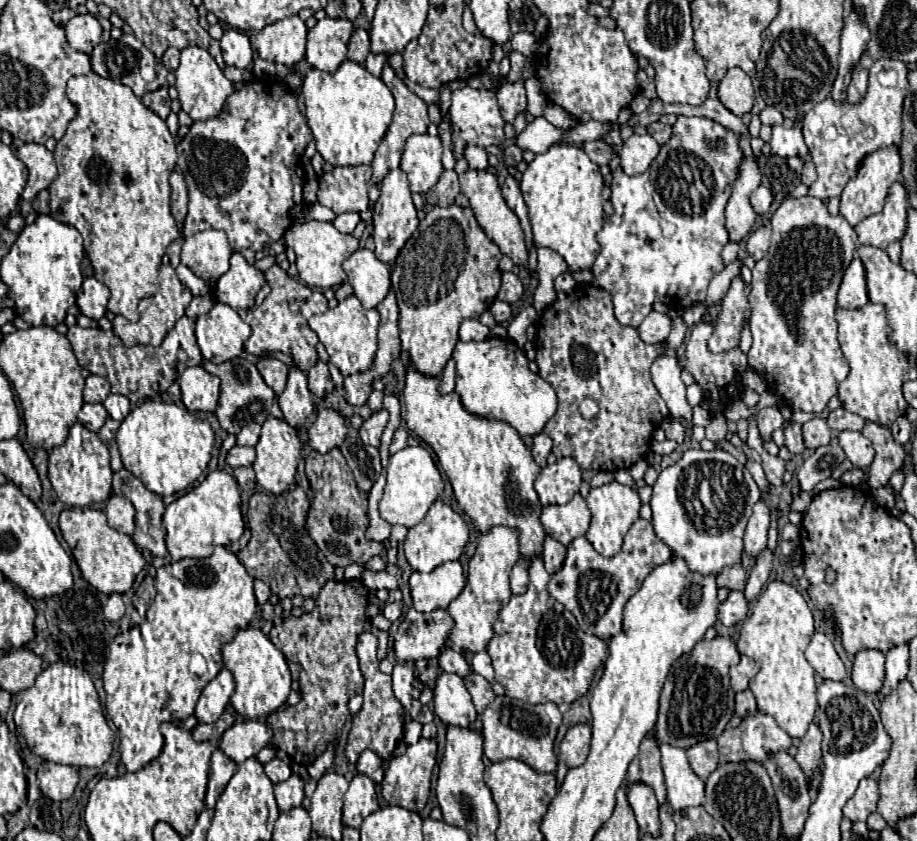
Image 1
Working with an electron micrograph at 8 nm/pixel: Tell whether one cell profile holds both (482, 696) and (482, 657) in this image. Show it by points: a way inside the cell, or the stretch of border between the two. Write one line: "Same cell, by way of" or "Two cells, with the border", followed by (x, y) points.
Two cells, with the border (471, 670), (475, 671), (477, 674), (480, 674), (481, 676), (483, 676), (483, 678), (486, 678), (491, 683)

